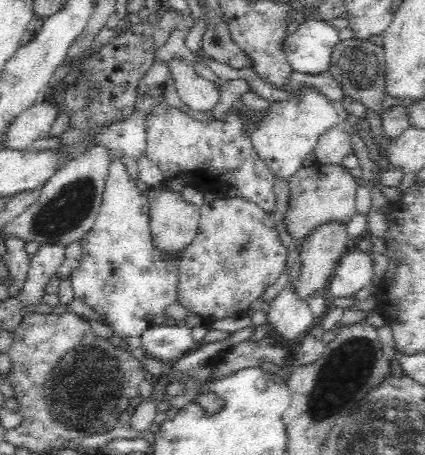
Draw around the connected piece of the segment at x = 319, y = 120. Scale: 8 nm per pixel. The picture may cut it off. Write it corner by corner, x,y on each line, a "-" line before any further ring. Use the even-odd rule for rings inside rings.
301,91
300,98
285,102
271,103
272,115
258,130
255,130
253,142
259,157
271,168
277,177
285,180
302,165
301,162
314,151
319,133
327,127
341,125
348,112
343,108
342,100
329,100
315,91

